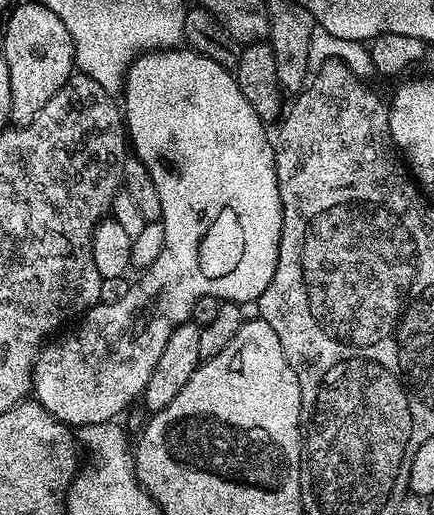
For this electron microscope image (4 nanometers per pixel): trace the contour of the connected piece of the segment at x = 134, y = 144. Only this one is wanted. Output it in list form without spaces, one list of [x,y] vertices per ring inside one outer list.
[[[189,47],[156,49],[142,53],[131,61],[129,69],[126,70],[124,88],[120,97],[124,102],[124,124],[129,148],[133,156],[137,157],[140,163],[144,163],[144,167],[148,167],[148,175],[152,175],[152,183],[156,183],[156,195],[160,195],[161,222],[164,229],[163,250],[160,251],[155,262],[141,270],[142,278],[131,284],[124,299],[102,301],[93,305],[91,309],[81,314],[77,322],[79,325],[71,333],[63,332],[61,336],[54,339],[59,341],[51,340],[39,352],[38,360],[34,362],[33,396],[57,421],[62,421],[71,427],[114,421],[117,413],[124,412],[133,401],[137,402],[141,398],[144,387],[148,383],[148,375],[152,375],[152,367],[156,367],[160,355],[164,355],[164,343],[168,343],[176,327],[187,324],[193,318],[190,316],[193,315],[198,301],[204,300],[205,297],[219,297],[217,300],[222,303],[257,301],[264,287],[268,287],[270,275],[276,271],[278,262],[278,240],[282,234],[282,204],[276,183],[272,137],[271,134],[266,134],[267,126],[256,115],[256,111],[252,111],[252,103],[244,99],[244,91],[240,91],[237,76],[231,70],[220,67],[220,63],[212,63],[212,59],[194,52]]]

